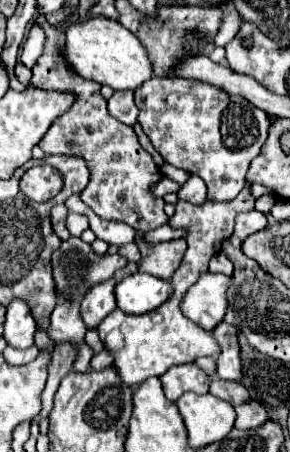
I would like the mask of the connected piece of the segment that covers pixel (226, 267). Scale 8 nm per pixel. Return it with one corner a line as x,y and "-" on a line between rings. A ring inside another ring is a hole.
215,254
213,260
209,262
209,270
211,270
211,272
223,272
223,274
231,276
231,272
233,272
233,264
229,262
229,258
227,258
225,254

